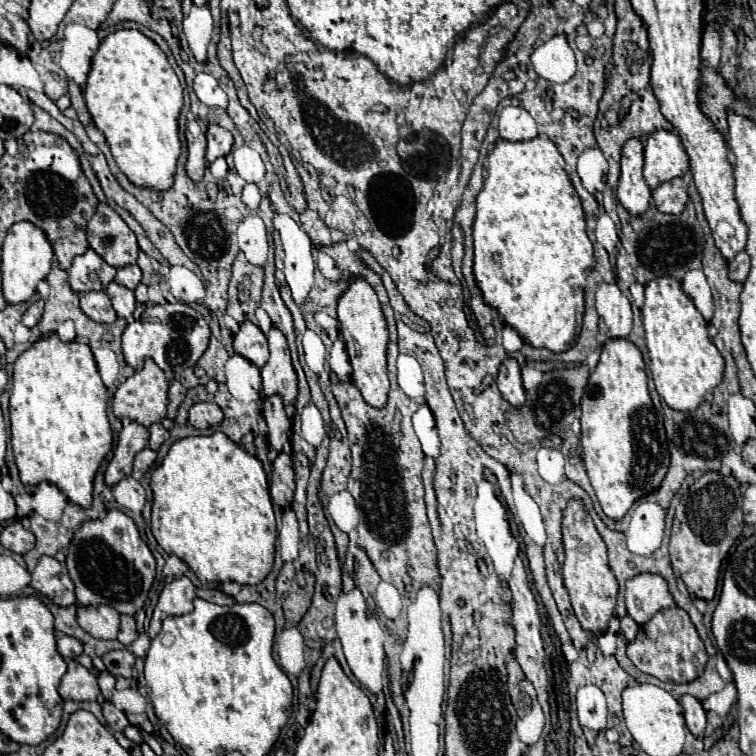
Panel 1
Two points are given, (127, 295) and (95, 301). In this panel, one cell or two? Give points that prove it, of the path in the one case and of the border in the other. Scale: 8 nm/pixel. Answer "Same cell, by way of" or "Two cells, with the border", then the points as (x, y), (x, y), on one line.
Two cells, with the border (105, 291), (111, 299), (111, 304), (117, 313), (119, 321)

